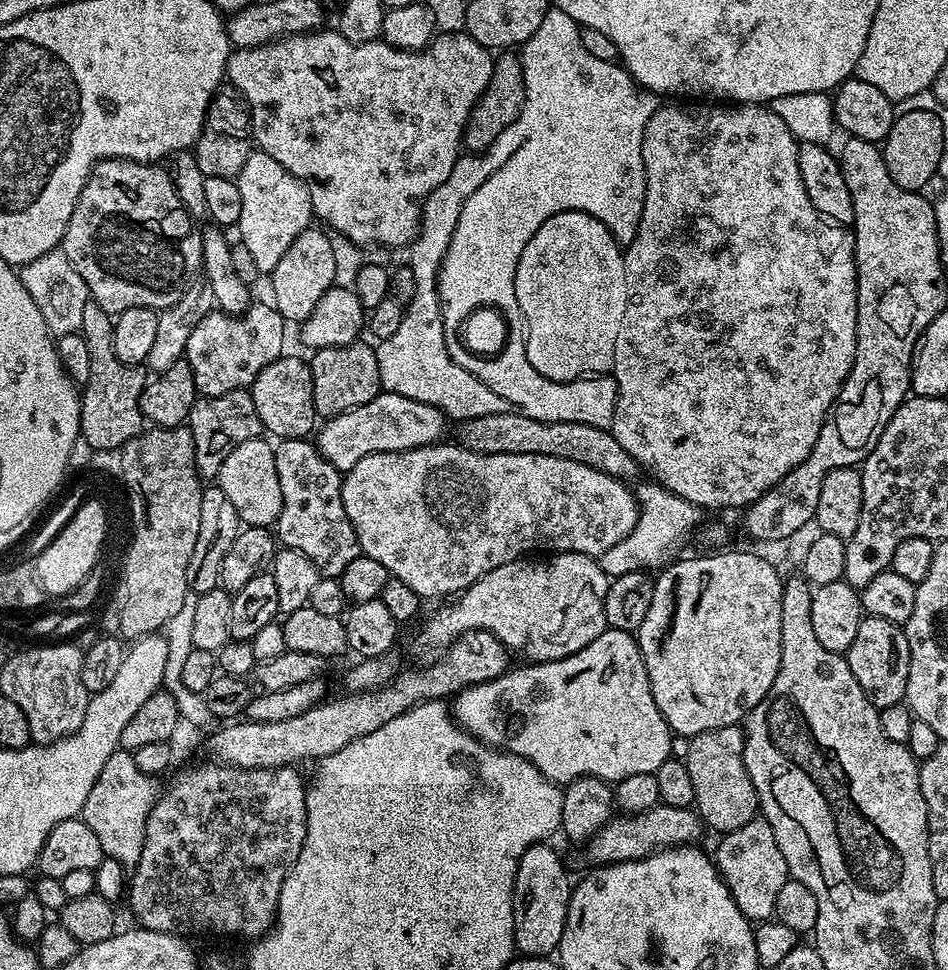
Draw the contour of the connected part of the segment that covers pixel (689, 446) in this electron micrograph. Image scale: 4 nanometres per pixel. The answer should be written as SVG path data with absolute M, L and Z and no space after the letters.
M668 102L665 104L668 104L665 108L657 107L645 124L645 136L642 138L642 162L645 164L645 202L642 206L642 218L638 222L637 233L623 249L628 301L610 369L610 375L616 382L616 409L610 430L614 434L614 438L618 438L618 442L622 442L622 450L629 452L640 463L641 469L666 490L684 498L686 502L696 504L701 510L708 510L708 508L743 510L749 504L753 504L763 492L773 488L782 478L786 478L786 474L790 474L790 470L794 470L794 466L801 464L810 454L810 450L814 450L814 442L818 442L818 430L822 430L824 419L827 418L828 411L832 409L833 402L838 398L838 394L854 366L856 319L858 318L856 237L847 227L825 220L818 210L814 210L814 206L806 194L806 186L802 186L802 174L798 174L797 138L787 129L782 118L772 112L771 107L764 104L738 103L733 103L731 106L721 106L716 102Z

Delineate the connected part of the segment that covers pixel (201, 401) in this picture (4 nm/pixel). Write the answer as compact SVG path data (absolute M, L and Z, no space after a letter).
M247 388L230 390L230 394L200 396L190 410L186 427L194 438L196 468L204 478L219 477L222 462L226 462L230 450L234 450L234 446L242 446L242 442L261 439L264 432L258 410L254 410L254 398Z

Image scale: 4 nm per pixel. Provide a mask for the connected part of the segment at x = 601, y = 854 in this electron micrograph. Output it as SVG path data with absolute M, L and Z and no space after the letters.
M656 804L650 810L635 814L616 814L587 841L589 865L603 866L622 860L644 860L657 850L692 846L706 832L705 825L692 808L675 808Z

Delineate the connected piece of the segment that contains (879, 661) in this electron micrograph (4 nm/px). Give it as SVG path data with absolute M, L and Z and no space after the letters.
M865 615L846 655L854 678L858 678L858 686L862 686L862 694L866 694L878 710L905 703L906 682L910 678L910 646L901 625L886 622L886 618Z

